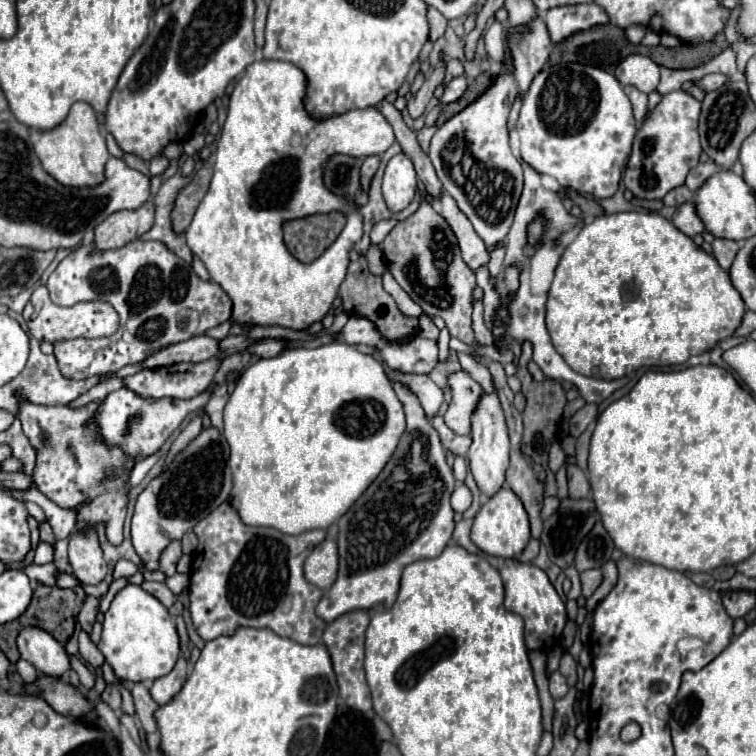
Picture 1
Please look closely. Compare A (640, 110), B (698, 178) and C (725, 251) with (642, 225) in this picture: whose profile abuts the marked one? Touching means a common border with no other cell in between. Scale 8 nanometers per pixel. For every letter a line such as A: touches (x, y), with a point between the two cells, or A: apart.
A: apart
B: apart
C: touches (718, 263)

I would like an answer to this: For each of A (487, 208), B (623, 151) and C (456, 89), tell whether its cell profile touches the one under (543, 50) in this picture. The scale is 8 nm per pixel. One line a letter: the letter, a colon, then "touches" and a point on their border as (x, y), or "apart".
A: touches (513, 68)
B: touches (534, 77)
C: apart

